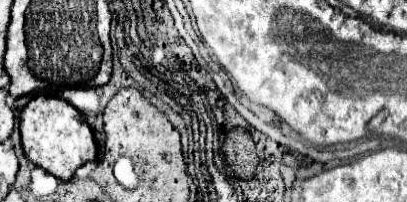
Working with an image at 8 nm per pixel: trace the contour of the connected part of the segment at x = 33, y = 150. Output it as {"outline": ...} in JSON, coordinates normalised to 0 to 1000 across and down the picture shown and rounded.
{"outline":[[[86,475],[52,554],[52,713],[61,772],[111,851],[165,901],[184,871],[184,842],[209,802],[238,792],[238,703],[224,624],[209,604],[204,564],[135,475]]]}

